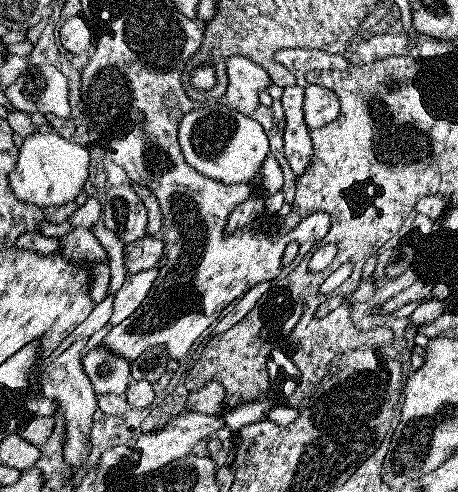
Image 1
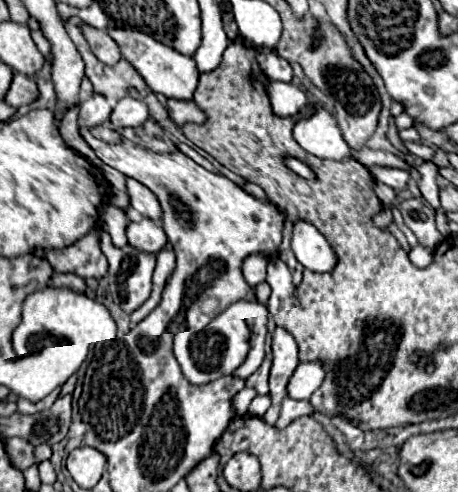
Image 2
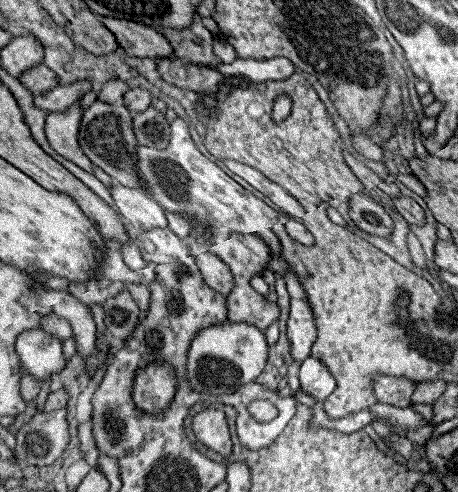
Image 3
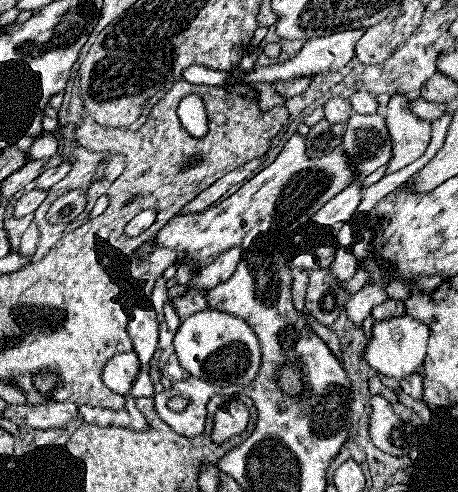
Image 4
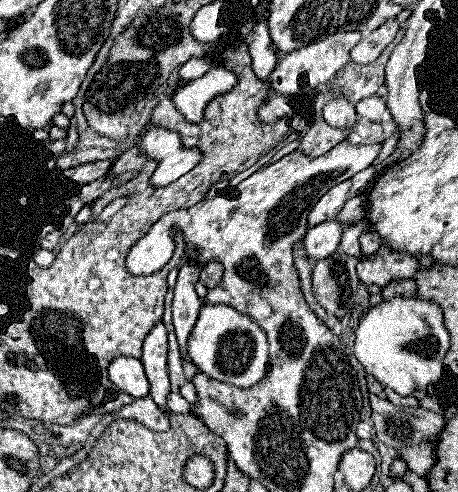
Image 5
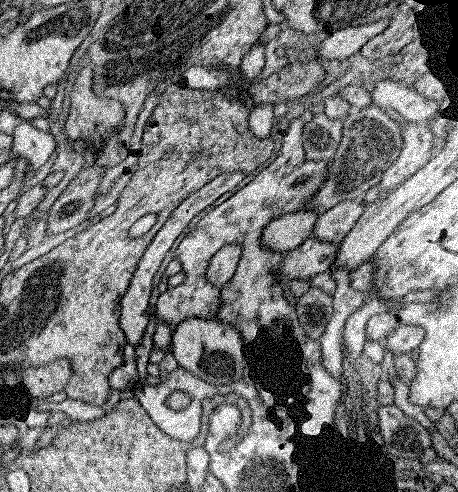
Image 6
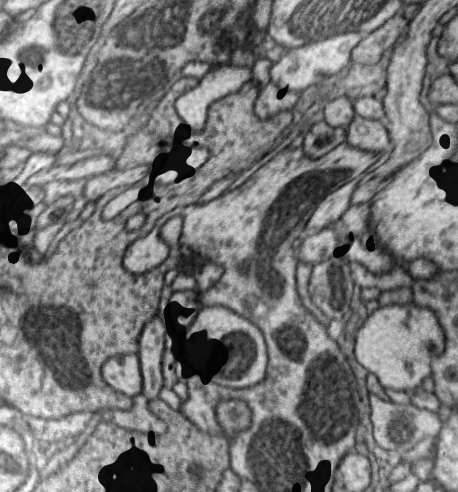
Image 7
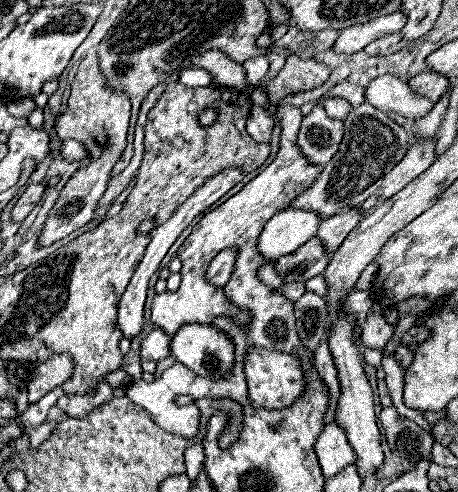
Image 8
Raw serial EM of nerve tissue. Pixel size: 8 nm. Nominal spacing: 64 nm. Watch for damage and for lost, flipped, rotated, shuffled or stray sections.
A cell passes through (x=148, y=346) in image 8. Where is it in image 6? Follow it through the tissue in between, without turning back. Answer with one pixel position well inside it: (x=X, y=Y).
(x=162, y=339)

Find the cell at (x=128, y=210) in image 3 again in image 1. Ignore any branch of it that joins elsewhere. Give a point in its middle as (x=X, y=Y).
(x=124, y=301)

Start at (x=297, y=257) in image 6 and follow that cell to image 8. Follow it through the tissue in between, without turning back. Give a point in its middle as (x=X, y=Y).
(x=310, y=261)

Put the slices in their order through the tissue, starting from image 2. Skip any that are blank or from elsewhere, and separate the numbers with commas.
2, 5, 7, 1, 4, 3, 6, 8

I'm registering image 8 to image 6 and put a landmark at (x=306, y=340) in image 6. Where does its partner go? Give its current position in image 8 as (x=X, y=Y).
(x=306, y=340)

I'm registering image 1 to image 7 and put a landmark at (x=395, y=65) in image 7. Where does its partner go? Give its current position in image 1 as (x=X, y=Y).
(x=89, y=448)

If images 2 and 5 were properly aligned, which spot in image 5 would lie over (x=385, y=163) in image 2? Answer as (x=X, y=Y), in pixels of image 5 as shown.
(x=85, y=164)

